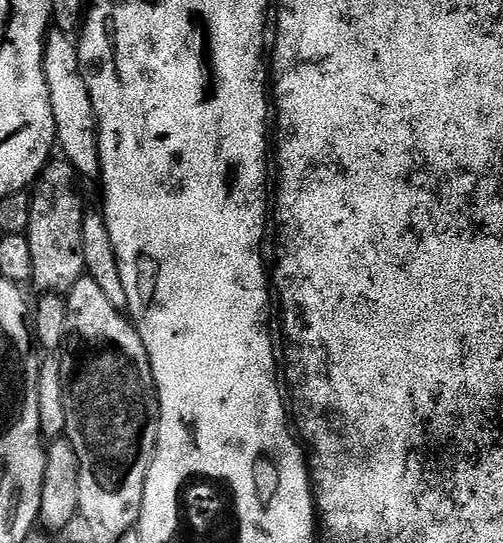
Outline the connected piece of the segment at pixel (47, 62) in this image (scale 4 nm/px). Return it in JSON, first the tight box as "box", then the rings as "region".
{"box":[43,29,101,176],"region":[[[53,29],[45,37],[43,73],[47,77],[47,89],[51,97],[51,113],[57,130],[56,146],[65,160],[76,169],[78,176],[101,174],[101,158],[97,148],[97,118],[91,105],[91,93],[87,81],[83,81],[79,61],[78,40],[73,35]]]}

